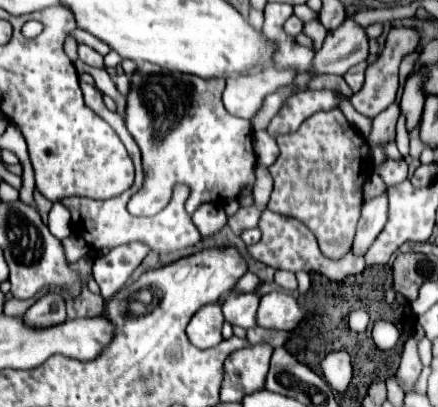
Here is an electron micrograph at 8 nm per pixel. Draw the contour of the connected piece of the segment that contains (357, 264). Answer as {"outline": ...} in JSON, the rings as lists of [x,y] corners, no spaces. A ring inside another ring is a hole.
{"outline":[[[265,208],[261,212],[259,230],[263,232],[263,238],[261,238],[261,242],[257,242],[253,246],[247,246],[247,254],[251,258],[267,264],[267,266],[285,268],[285,270],[291,270],[291,272],[299,272],[299,270],[305,270],[305,272],[321,272],[329,280],[343,280],[345,276],[359,274],[365,268],[365,258],[363,256],[357,256],[353,250],[349,250],[339,260],[331,260],[331,258],[323,256],[323,252],[319,250],[319,244],[317,244],[315,236],[311,234],[311,230],[301,220],[279,216],[275,212],[271,212],[269,208]]]}

